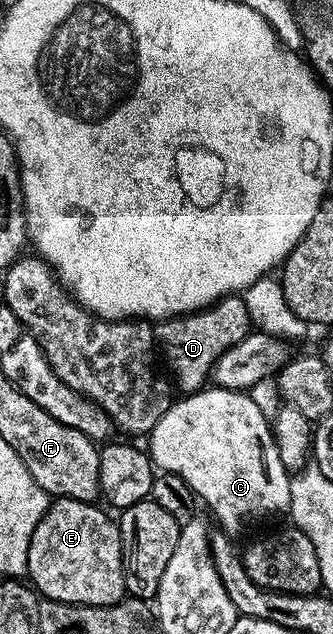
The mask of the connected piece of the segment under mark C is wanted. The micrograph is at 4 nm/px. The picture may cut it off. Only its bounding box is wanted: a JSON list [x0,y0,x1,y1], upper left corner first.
[149,386,292,537]

